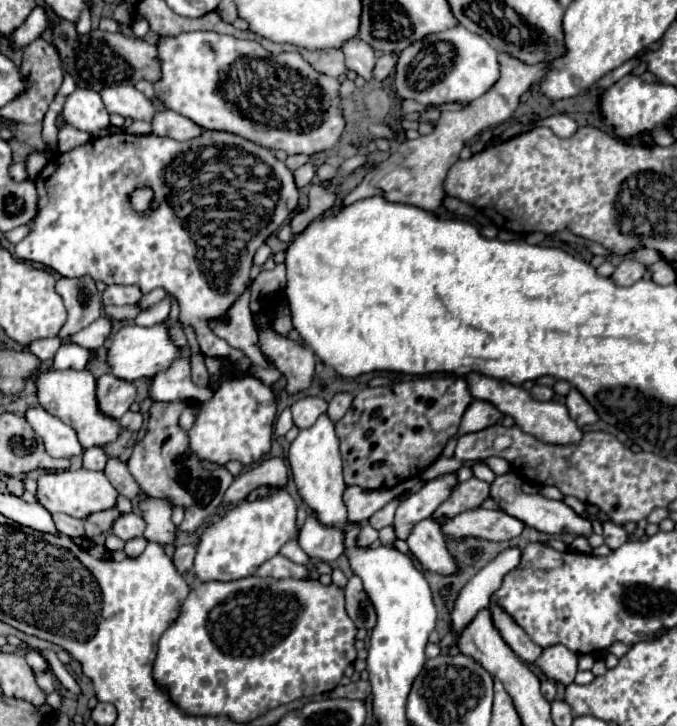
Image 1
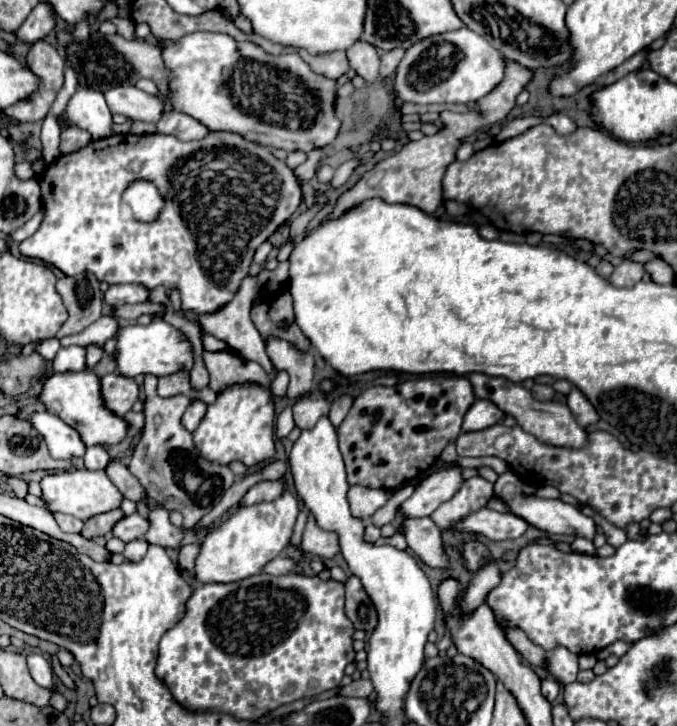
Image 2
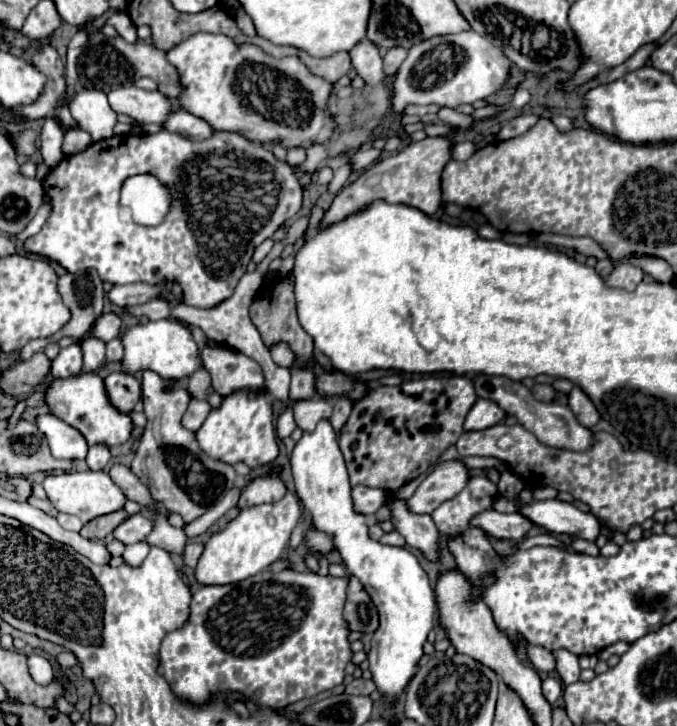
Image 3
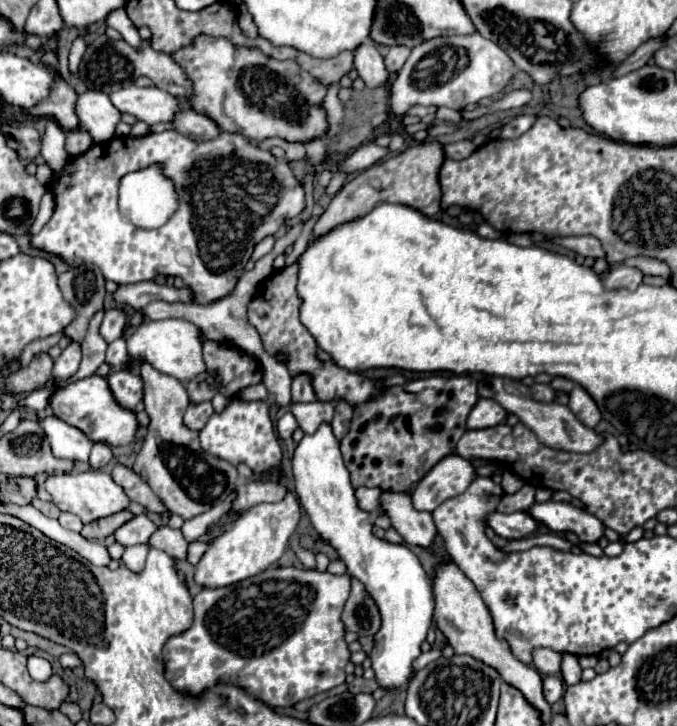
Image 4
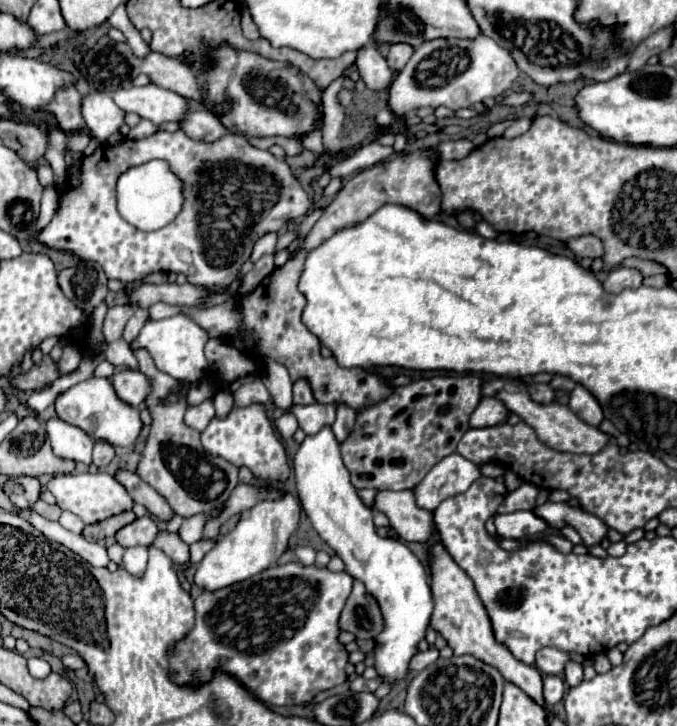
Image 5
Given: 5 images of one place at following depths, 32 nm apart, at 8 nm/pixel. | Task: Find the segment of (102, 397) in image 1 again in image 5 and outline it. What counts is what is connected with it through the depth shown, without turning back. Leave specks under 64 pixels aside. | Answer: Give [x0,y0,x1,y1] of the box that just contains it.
[112,370,152,406]

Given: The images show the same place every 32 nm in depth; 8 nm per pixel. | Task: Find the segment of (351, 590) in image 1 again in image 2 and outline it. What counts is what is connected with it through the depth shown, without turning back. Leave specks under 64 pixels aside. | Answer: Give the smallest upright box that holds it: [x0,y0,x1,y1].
[346,576,378,634]

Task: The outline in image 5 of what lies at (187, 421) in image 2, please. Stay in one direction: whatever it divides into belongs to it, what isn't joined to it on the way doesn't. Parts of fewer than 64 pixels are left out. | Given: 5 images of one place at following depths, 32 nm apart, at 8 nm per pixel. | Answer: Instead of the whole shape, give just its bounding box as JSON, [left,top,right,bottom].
[184,400,214,430]

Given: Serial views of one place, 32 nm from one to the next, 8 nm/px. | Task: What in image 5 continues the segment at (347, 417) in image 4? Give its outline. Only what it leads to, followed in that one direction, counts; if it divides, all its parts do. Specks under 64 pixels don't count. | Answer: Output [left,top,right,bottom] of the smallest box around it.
[332,404,356,442]

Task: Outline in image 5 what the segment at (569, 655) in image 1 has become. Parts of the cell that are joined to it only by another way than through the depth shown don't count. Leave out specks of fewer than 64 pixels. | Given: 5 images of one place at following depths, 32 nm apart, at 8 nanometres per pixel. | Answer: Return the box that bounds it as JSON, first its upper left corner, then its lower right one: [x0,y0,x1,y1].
[566,664,584,686]

